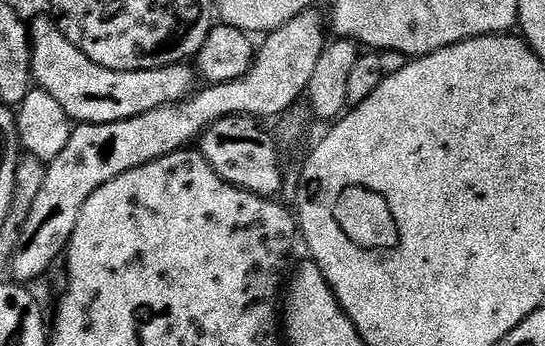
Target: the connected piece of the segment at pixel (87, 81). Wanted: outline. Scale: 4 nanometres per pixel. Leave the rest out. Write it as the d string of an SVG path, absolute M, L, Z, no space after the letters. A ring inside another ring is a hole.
M42 16L32 21L29 33L31 35L31 76L34 85L38 89L49 92L61 104L61 108L65 108L72 123L113 124L121 120L129 120L133 116L141 116L145 112L153 112L155 108L184 102L193 93L193 87L191 87L193 70L192 67L190 70L190 65L178 62L172 66L152 70L110 70L101 64L93 64L93 60L89 60L89 56L85 56L81 48L74 46L50 17Z

